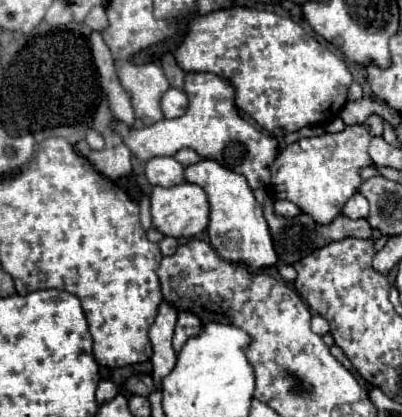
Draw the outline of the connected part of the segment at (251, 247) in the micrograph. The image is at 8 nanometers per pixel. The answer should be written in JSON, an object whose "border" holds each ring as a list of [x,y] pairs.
{"border":[[[202,160],[194,166],[186,166],[186,180],[198,184],[210,202],[210,224],[208,224],[208,238],[210,244],[224,260],[244,262],[248,268],[260,270],[276,266],[278,254],[274,250],[274,242],[270,236],[270,228],[262,214],[262,206],[256,202],[254,192],[246,184],[246,178],[224,170],[218,162]]]}

